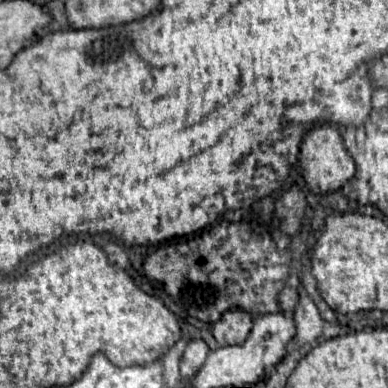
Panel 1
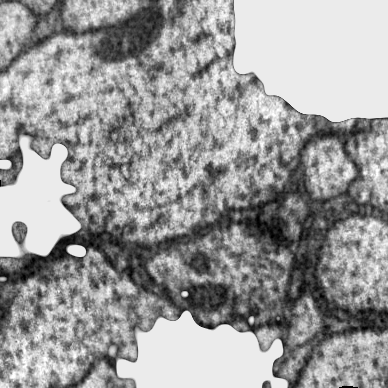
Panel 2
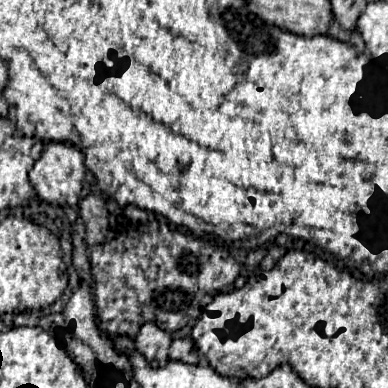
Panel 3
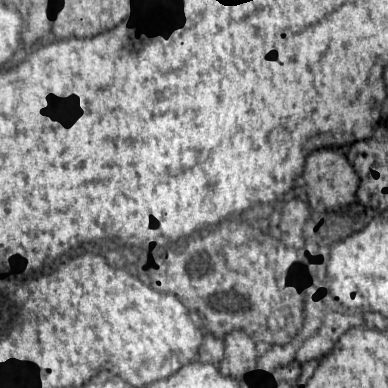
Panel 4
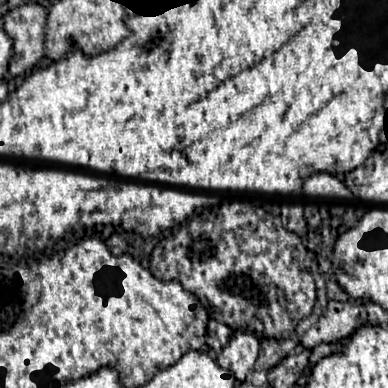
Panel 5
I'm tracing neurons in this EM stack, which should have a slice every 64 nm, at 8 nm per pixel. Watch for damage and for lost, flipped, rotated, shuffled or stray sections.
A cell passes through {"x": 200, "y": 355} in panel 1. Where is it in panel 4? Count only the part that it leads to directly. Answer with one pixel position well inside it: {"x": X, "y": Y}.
{"x": 213, "y": 350}

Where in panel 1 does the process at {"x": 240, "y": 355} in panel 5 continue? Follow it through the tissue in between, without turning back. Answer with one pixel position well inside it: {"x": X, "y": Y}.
{"x": 235, "y": 326}

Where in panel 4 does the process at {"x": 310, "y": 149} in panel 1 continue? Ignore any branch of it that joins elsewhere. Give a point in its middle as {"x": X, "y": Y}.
{"x": 332, "y": 183}

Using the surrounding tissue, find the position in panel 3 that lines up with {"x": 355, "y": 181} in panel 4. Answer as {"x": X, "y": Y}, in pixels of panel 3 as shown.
{"x": 32, "y": 181}

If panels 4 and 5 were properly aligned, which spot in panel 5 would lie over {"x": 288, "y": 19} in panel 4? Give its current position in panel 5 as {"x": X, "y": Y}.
{"x": 287, "y": 36}

